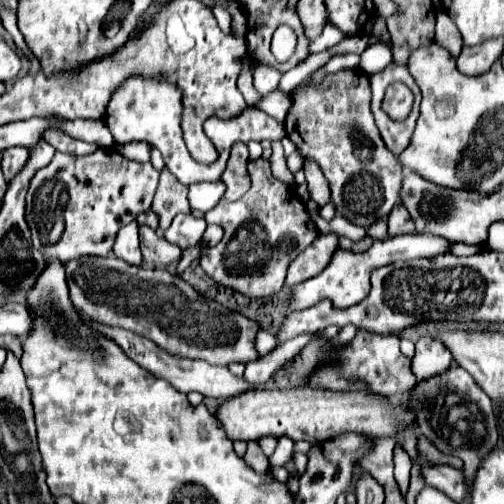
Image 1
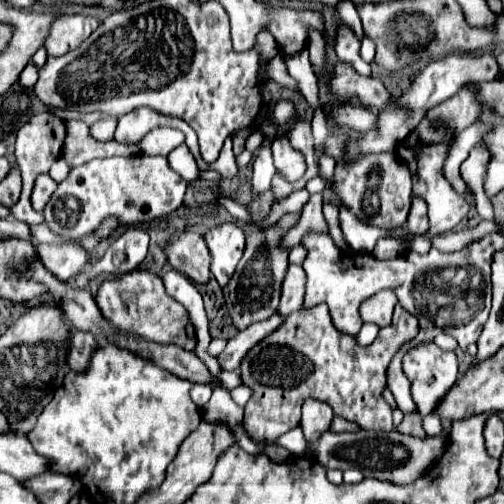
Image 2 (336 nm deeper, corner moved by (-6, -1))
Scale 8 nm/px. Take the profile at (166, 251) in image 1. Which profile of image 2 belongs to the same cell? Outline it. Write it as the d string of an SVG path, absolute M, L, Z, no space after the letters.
M176 229L170 235L164 253L168 263L194 283L206 283L210 279L210 253L198 233Z

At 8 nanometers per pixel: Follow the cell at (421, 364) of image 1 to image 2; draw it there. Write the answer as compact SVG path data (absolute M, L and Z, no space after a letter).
M426 343L426 345L416 347L410 353L406 353L402 365L406 369L406 377L412 383L412 399L418 405L418 413L422 417L432 413L434 405L448 393L448 389L458 379L458 359L456 359L456 355L452 351L442 351L434 343Z

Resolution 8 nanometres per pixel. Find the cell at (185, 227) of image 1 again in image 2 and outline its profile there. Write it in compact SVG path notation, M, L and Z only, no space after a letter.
M220 223L204 233L204 241L210 249L210 271L224 287L242 257L244 231L236 223Z

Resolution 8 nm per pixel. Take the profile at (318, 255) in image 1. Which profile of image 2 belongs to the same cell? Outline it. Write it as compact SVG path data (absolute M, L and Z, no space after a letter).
M290 265L284 285L282 285L282 299L280 299L280 307L278 313L288 317L290 313L302 309L302 301L304 301L304 289L306 289L306 273L300 265Z

